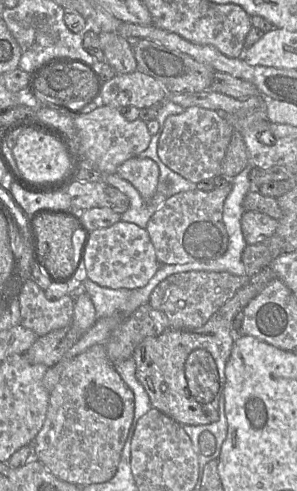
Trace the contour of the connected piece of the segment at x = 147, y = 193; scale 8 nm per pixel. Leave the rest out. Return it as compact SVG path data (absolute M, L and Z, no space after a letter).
M130 158L118 167L116 174L130 182L145 201L150 201L157 192L160 171L150 158Z

